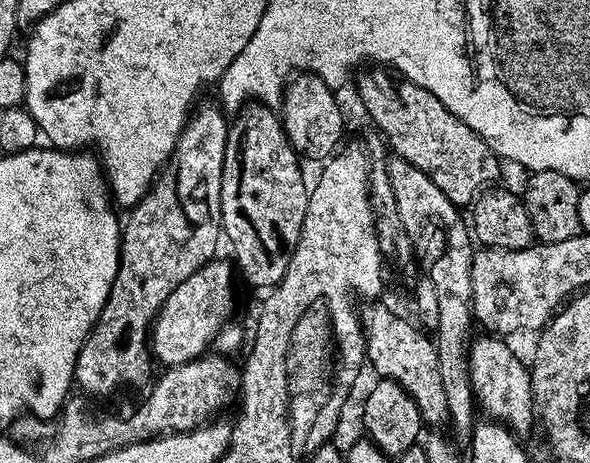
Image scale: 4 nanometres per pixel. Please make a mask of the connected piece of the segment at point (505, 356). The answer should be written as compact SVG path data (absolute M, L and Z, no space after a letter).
M481 335L469 347L469 383L473 387L475 401L486 409L492 420L512 429L518 435L535 429L535 406L533 403L533 378L528 364L517 358L508 340L497 335Z

